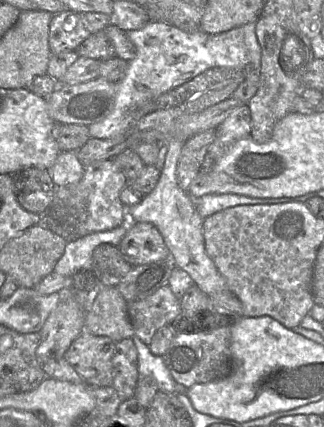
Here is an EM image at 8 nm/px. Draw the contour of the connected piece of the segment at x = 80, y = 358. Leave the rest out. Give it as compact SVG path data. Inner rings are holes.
M84 330L66 350L64 359L88 386L112 386L115 344L107 336L93 335Z

